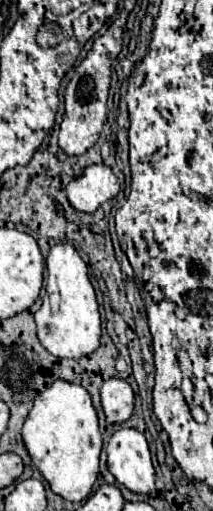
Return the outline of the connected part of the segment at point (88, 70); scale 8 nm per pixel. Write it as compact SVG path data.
M113 23L99 39L95 39L93 49L89 51L85 61L75 69L73 79L65 89L65 115L59 127L59 147L67 155L83 155L85 151L89 151L97 143L103 123L107 121L111 61L117 57L121 49L121 39L119 35L115 35L115 27L119 27L119 23Z

